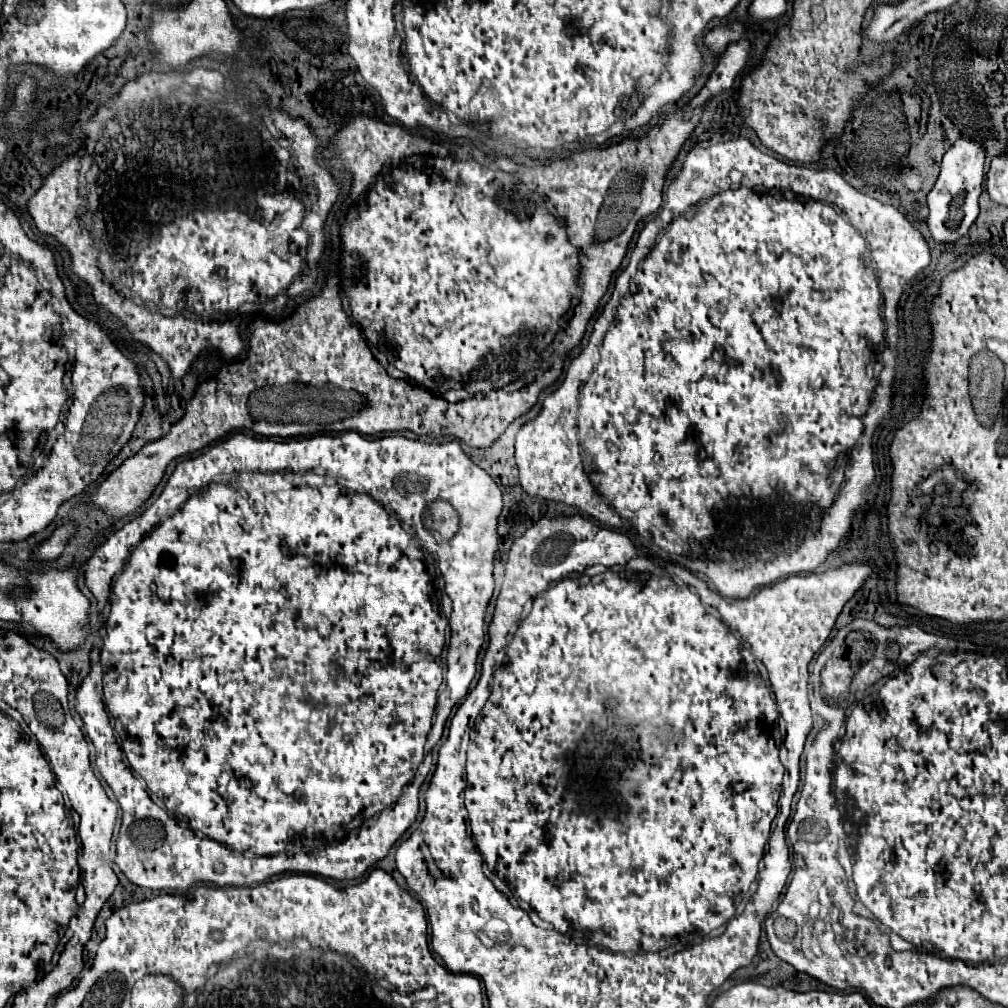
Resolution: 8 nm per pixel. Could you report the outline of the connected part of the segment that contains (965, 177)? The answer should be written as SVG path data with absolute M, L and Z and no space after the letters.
M958 140L942 158L940 176L934 184L934 188L928 194L928 228L932 238L938 244L956 244L962 236L968 234L970 226L974 224L978 216L978 196L982 192L982 180L984 180L984 150L968 140Z

